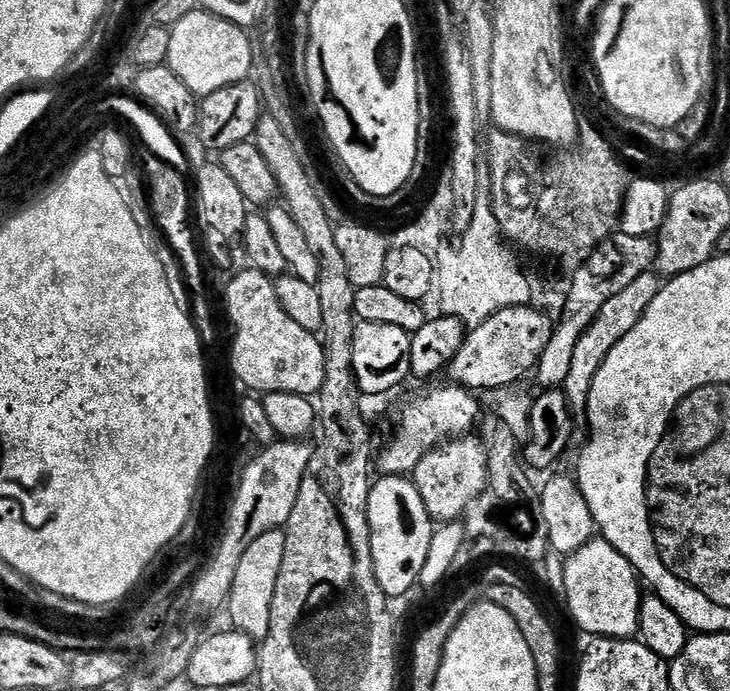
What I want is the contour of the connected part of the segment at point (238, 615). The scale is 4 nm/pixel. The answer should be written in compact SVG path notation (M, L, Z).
M283 531L262 534L262 538L250 542L234 574L234 586L226 603L226 611L228 610L228 616L232 619L231 627L237 632L246 633L257 642L263 642L270 630L270 606L274 602L274 586L278 586L278 570L282 570L282 554L286 554Z

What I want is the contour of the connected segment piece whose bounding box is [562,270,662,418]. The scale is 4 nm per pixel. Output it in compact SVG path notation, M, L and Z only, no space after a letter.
M649 270L634 278L630 286L614 294L614 298L610 298L606 306L598 310L594 322L590 322L582 338L578 338L578 346L574 346L574 359L570 362L570 374L566 374L566 382L562 389L564 397L568 399L573 417L587 417L590 386L594 386L594 377L598 375L598 370L602 370L602 362L606 362L610 350L614 350L614 346L618 346L618 342L622 342L622 338L626 338L626 334L630 334L634 326L638 326L638 322L642 322L642 314L650 310L650 302L658 298L661 287L661 277L655 271Z

